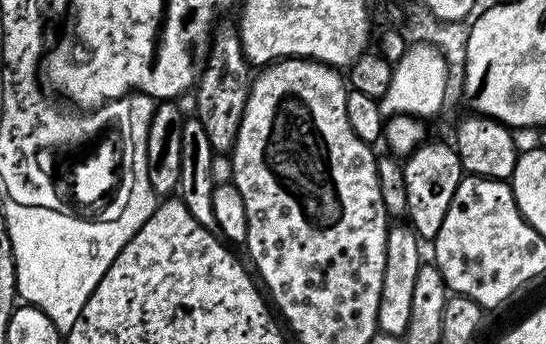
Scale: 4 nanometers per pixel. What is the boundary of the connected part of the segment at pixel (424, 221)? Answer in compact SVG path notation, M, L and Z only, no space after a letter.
M430 141L417 146L403 162L408 188L406 213L409 218L412 216L411 228L424 239L431 238L442 227L442 219L446 219L446 211L450 211L450 199L454 199L454 191L462 176L461 154L451 144Z

